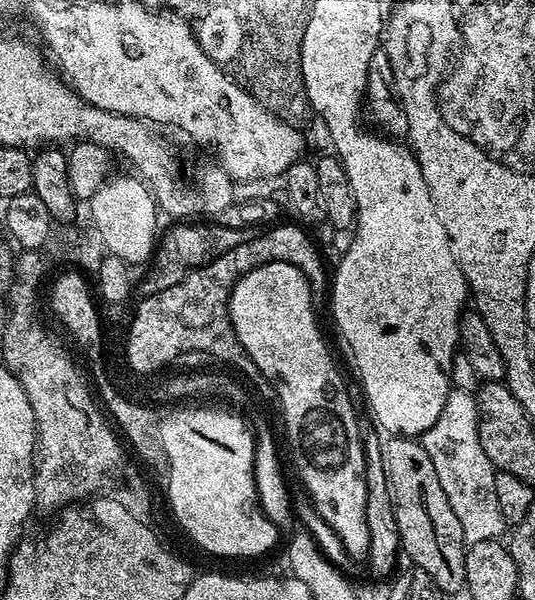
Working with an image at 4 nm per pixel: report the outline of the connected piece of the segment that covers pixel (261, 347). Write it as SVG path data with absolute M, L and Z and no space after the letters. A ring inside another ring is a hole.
M270 261L256 269L250 269L246 275L239 278L231 289L231 295L227 301L227 311L230 314L232 326L236 331L240 345L251 357L265 377L268 383L275 389L278 397L278 408L283 411L283 425L287 428L287 441L291 444L291 457L295 460L295 469L299 472L299 477L303 480L303 485L307 488L307 493L311 496L311 501L315 504L315 509L319 512L319 517L335 532L337 540L343 544L343 549L351 557L366 558L369 551L369 523L365 519L365 503L367 502L367 463L363 460L363 440L359 438L360 418L355 418L355 409L351 406L351 397L347 394L347 385L343 382L343 377L339 374L339 369L335 366L335 361L331 358L331 353L327 350L327 345L323 342L323 337L319 334L319 325L315 322L316 306L311 300L311 288L301 275L297 267L293 267L284 261Z

